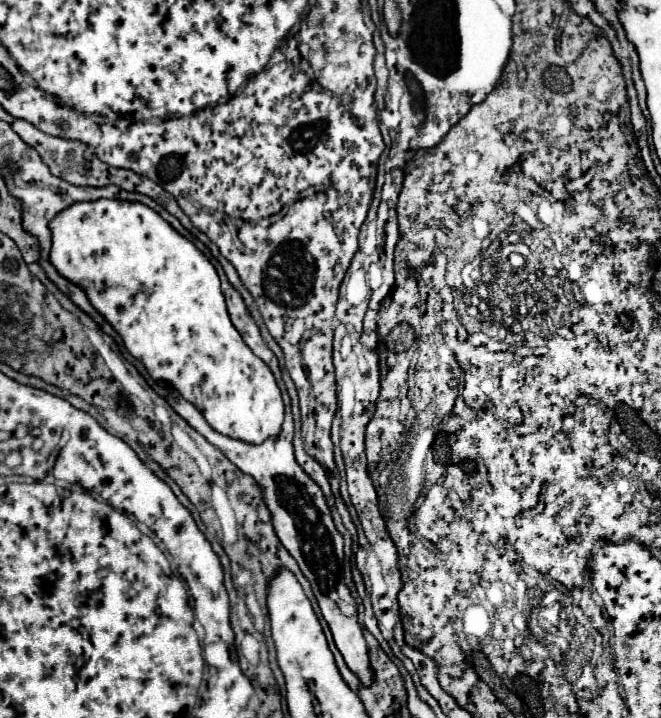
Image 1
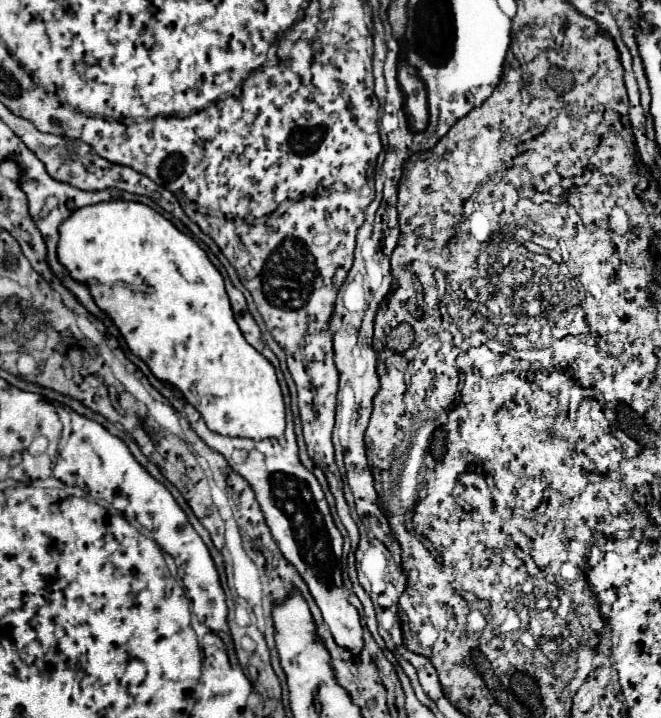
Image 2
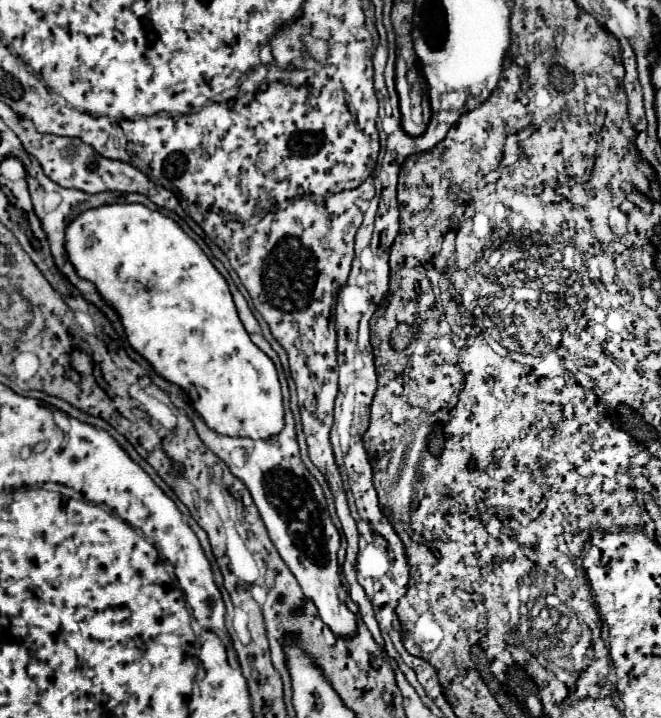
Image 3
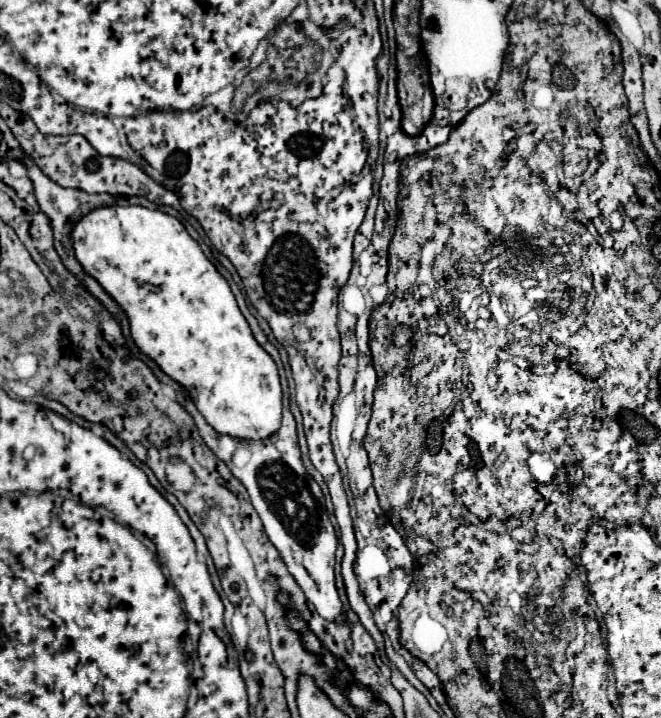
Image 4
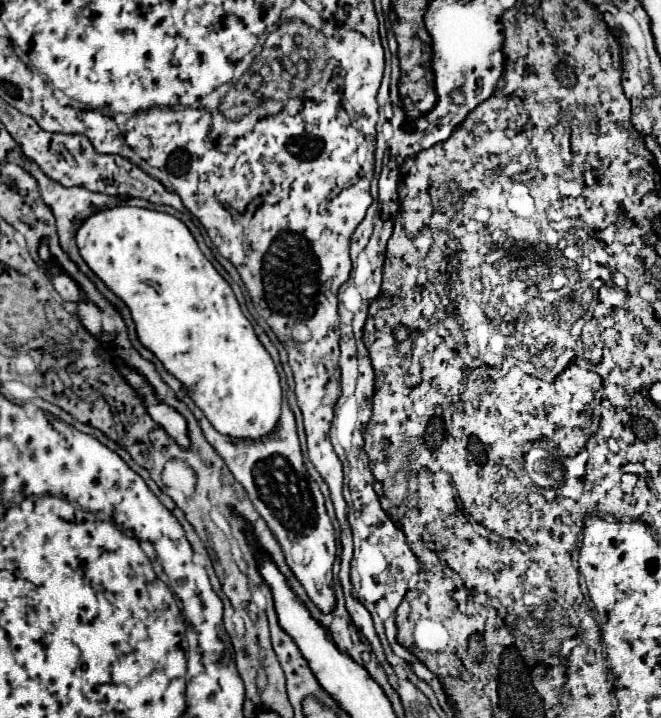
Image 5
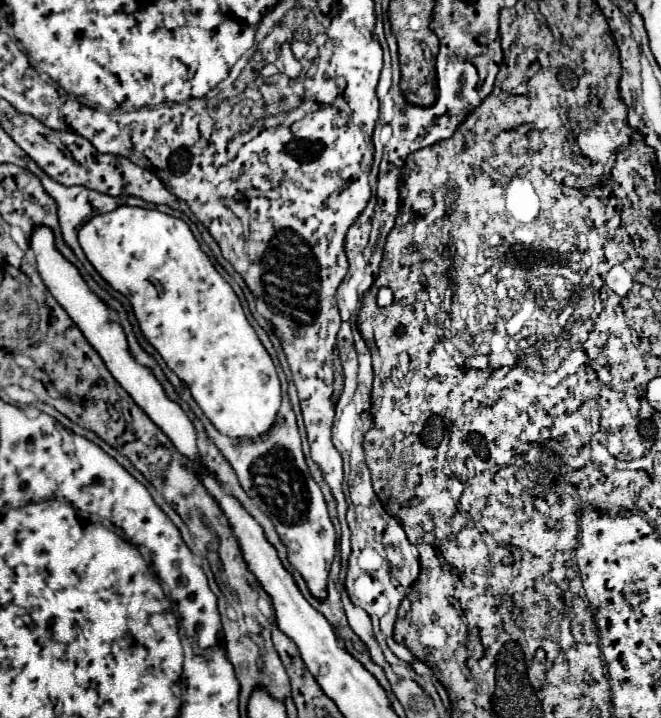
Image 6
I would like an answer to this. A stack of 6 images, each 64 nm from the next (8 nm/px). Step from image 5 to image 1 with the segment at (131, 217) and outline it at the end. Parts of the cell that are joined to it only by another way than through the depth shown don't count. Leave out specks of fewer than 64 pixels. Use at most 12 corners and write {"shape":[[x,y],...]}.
{"shape":[[72,204],[50,260],[216,432],[280,436],[272,370],[158,212]]}

